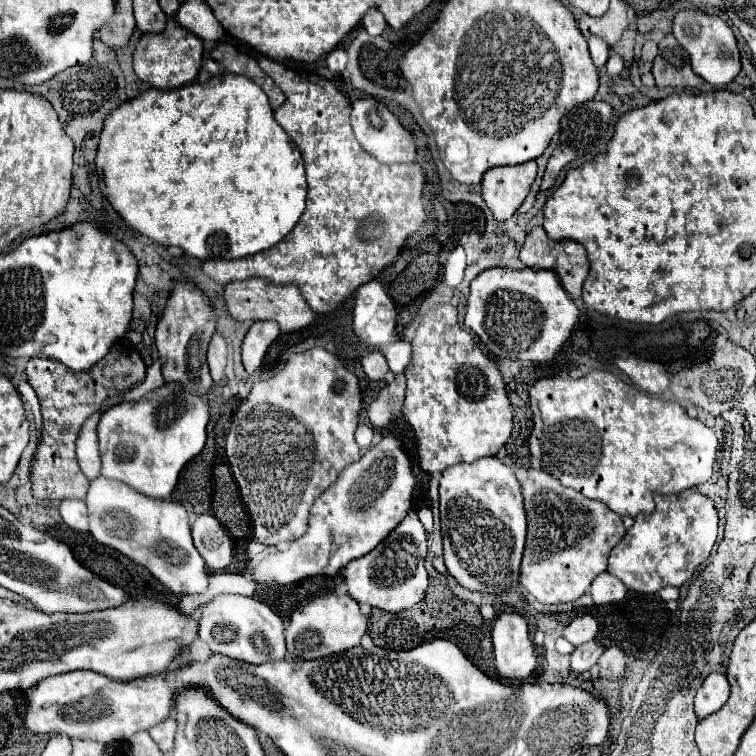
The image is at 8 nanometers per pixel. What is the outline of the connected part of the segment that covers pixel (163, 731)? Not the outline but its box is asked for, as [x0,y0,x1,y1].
[148,718,176,754]

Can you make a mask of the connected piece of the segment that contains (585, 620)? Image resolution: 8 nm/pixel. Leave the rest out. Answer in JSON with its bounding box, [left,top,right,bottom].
[564,616,598,646]

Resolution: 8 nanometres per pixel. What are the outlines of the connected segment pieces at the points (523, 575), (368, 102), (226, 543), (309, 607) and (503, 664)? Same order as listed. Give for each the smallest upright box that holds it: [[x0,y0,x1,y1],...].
[[520,470,626,604],[352,98,416,164],[192,512,232,572],[286,592,368,660],[492,611,536,680]]

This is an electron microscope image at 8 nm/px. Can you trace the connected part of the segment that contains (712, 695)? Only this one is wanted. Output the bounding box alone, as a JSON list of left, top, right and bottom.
[694,672,730,720]

